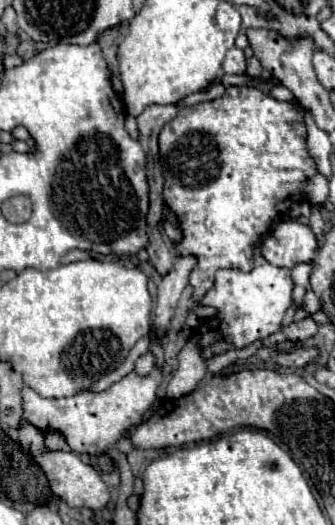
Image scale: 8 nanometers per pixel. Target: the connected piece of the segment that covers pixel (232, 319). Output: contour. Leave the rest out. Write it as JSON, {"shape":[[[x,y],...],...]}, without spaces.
{"shape":[[[257,254],[255,268],[251,272],[219,270],[215,276],[215,286],[203,296],[201,304],[215,306],[217,318],[221,320],[221,330],[225,332],[225,340],[235,348],[245,348],[255,340],[281,330],[281,320],[291,306],[293,286],[295,284],[289,268],[271,266],[261,254]]]}

